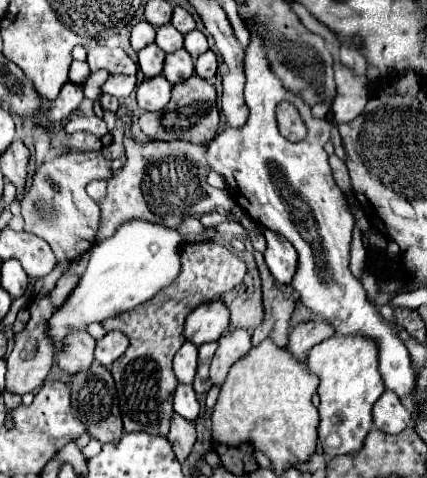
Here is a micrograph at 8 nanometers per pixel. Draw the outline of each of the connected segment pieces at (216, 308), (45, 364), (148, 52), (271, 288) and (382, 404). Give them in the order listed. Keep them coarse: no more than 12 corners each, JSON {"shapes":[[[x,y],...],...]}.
{"shapes":[[[221,299],[189,313],[185,337],[193,345],[217,341],[229,327]],[[45,295],[7,359],[7,389],[35,391],[53,365],[47,323],[57,311]],[[155,43],[139,51],[145,77],[161,75],[165,51]],[[265,263],[263,283],[265,323],[253,331],[253,345],[273,339],[287,347],[293,313],[291,285],[279,285]],[[385,391],[373,405],[373,423],[401,433],[411,423],[401,399]]]}

